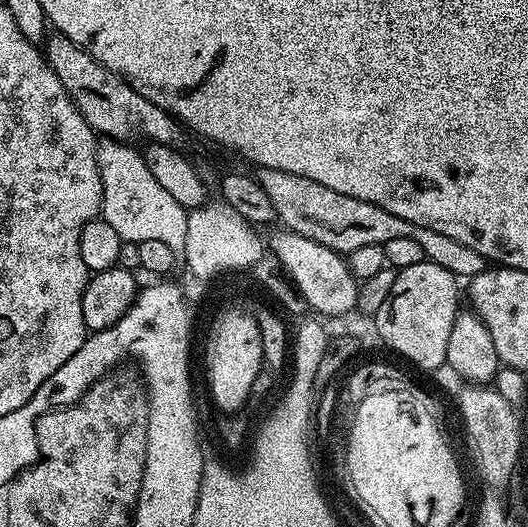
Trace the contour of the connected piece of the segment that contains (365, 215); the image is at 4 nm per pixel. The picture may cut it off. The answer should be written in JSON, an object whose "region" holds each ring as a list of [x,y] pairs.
{"region":[[[258,168],[255,176],[271,203],[274,218],[278,222],[281,220],[284,228],[307,239],[315,239],[315,243],[323,243],[323,247],[331,247],[342,255],[359,251],[359,247],[386,245],[391,239],[415,239],[415,243],[423,247],[428,260],[439,263],[439,267],[447,267],[447,271],[459,279],[474,277],[487,268],[485,257],[472,247],[466,247],[439,231],[407,223],[407,219],[399,219],[399,215],[391,215],[391,211],[383,211],[383,207],[375,203],[331,191],[331,187],[315,183],[315,179],[303,179],[303,175],[291,175],[291,171],[263,168]]]}

